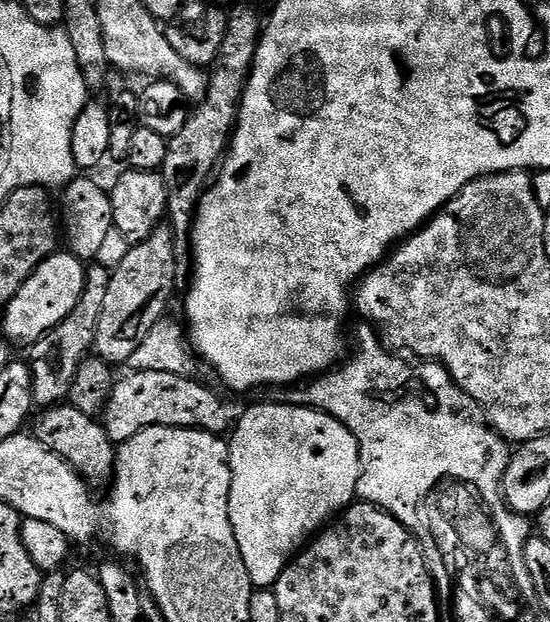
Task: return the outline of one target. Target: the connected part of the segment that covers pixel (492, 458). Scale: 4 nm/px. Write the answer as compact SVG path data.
M362 321L359 324L354 335L352 331L353 342L354 339L358 342L358 352L354 356L351 354L345 362L329 373L311 378L287 390L284 395L285 402L293 407L314 407L317 411L336 417L336 421L340 421L349 429L352 437L356 437L356 445L360 449L357 498L363 503L371 503L382 511L387 511L410 531L416 529L427 539L425 494L434 473L452 471L461 478L478 483L488 502L501 512L504 498L494 491L502 491L502 478L505 477L512 454L511 444L490 426L485 411L454 384L453 377L441 363L422 361L417 364L419 367L409 367L402 360L405 358L395 357L387 350L378 332L369 323Z

